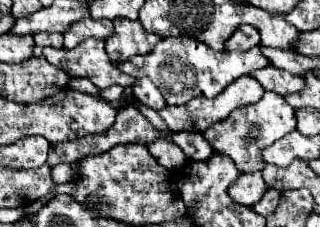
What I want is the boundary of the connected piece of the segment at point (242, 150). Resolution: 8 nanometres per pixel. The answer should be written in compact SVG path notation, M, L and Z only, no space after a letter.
M264 92L264 96L258 102L236 108L228 116L228 120L212 124L212 128L208 128L202 134L212 144L212 148L216 152L230 156L240 172L258 172L258 170L262 170L266 166L260 152L266 146L280 140L284 134L292 132L294 128L296 128L294 108L282 96L276 96L276 92Z

